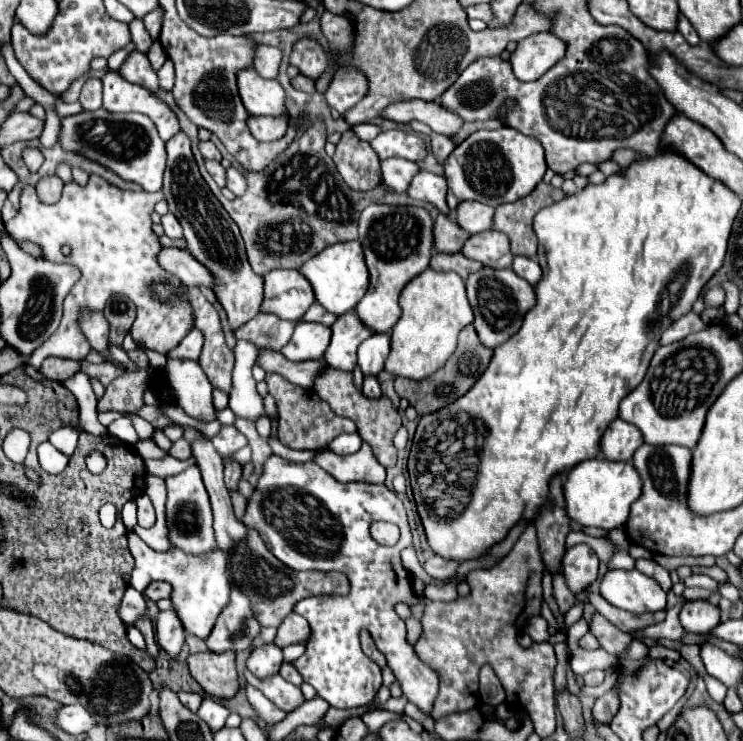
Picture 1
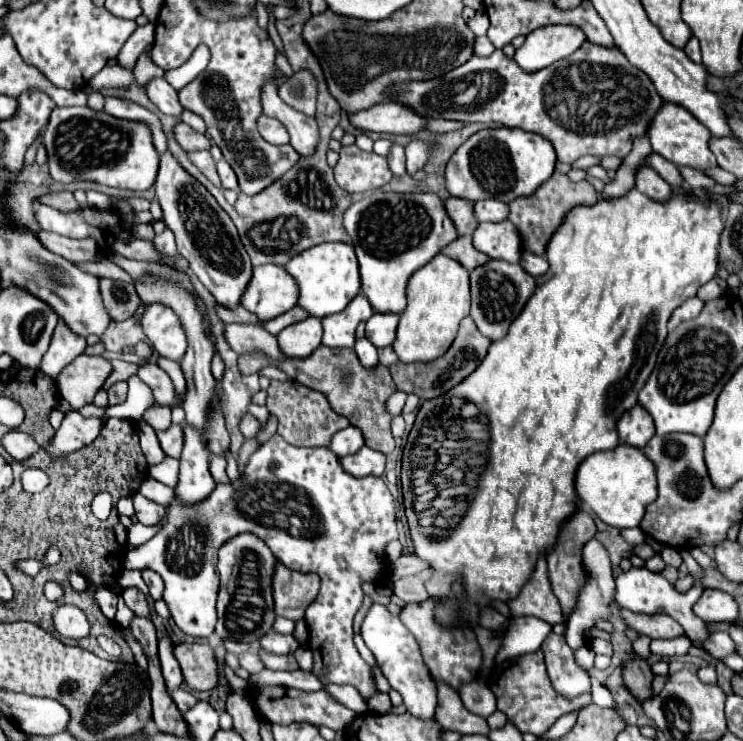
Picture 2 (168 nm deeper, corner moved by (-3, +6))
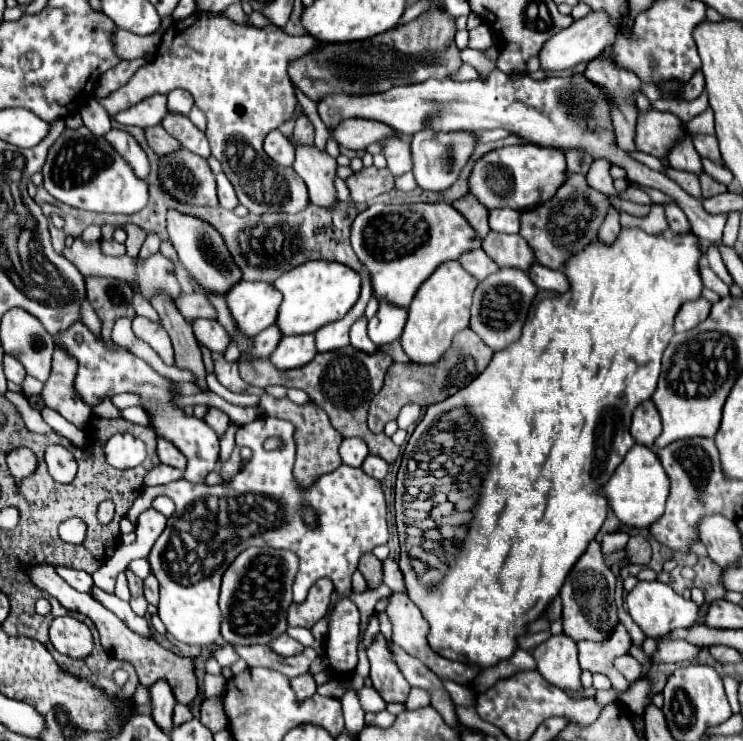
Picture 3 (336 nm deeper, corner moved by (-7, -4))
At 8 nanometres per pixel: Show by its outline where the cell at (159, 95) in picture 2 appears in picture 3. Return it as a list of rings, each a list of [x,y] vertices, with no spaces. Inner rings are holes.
[[[167,113],[161,121],[161,127],[175,137],[185,149],[201,155],[201,157],[209,157],[209,141],[205,137],[203,131],[199,131],[187,115],[181,113]]]

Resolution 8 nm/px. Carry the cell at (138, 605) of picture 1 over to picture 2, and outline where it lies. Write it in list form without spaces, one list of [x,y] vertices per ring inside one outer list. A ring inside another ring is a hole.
[[[93,585],[93,593],[97,597],[97,603],[99,603],[103,615],[109,617],[109,621],[113,621],[115,611],[117,611],[117,591],[101,587],[101,585]]]

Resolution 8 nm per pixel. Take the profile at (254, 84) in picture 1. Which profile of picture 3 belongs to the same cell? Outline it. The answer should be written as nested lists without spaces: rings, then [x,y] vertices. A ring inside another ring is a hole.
[[[299,143],[295,151],[297,151],[297,159],[293,163],[293,169],[307,183],[311,201],[321,207],[327,207],[327,205],[331,207],[337,199],[335,187],[333,187],[333,177],[337,167],[335,159],[329,157],[327,151],[317,149],[315,145]]]

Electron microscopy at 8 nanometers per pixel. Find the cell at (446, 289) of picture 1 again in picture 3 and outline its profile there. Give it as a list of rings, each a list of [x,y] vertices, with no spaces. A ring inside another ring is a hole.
[[[445,261],[441,267],[435,269],[435,273],[419,287],[415,293],[411,305],[409,305],[409,317],[401,335],[401,345],[407,357],[413,363],[421,365],[433,365],[437,363],[443,353],[451,347],[451,341],[457,331],[465,329],[469,325],[469,307],[471,307],[471,295],[477,287],[477,279],[473,279],[459,261]]]

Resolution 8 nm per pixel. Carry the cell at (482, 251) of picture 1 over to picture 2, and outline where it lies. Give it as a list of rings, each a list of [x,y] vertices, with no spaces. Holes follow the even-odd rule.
[[[511,221],[479,223],[473,235],[473,245],[491,259],[503,259],[509,263],[519,263],[523,253],[521,237]]]

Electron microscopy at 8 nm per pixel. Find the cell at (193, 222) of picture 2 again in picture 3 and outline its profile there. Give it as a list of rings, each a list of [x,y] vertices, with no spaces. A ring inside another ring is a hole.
[[[169,209],[167,211],[167,233],[179,255],[179,263],[189,271],[193,281],[199,287],[203,287],[207,293],[227,295],[229,289],[241,281],[239,265],[233,261],[233,255],[229,253],[225,239],[211,223],[207,223],[195,215],[179,213],[177,209]]]

